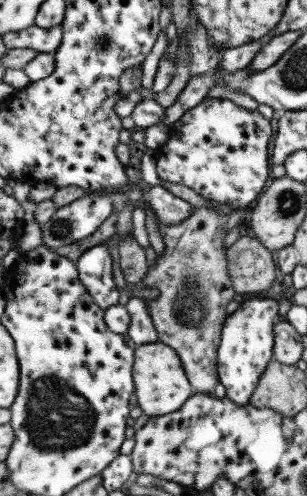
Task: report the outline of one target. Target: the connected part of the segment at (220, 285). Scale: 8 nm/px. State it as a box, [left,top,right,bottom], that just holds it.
[143,206,238,395]

